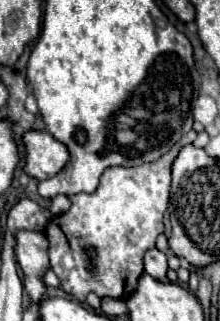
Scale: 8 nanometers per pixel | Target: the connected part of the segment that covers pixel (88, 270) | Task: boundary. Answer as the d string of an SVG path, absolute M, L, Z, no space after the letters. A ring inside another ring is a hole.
M187 132L167 156L161 156L155 164L141 164L135 168L107 168L101 174L101 182L93 194L73 194L69 196L71 206L67 212L53 216L49 222L45 236L49 240L49 264L51 270L59 278L59 288L73 296L79 302L85 302L89 292L95 292L99 298L119 298L127 300L135 290L143 270L143 254L155 246L157 236L163 232L163 216L169 206L169 184L171 184L171 164L177 158L179 150L195 140L197 132ZM87 250L95 252L95 258L87 254Z

